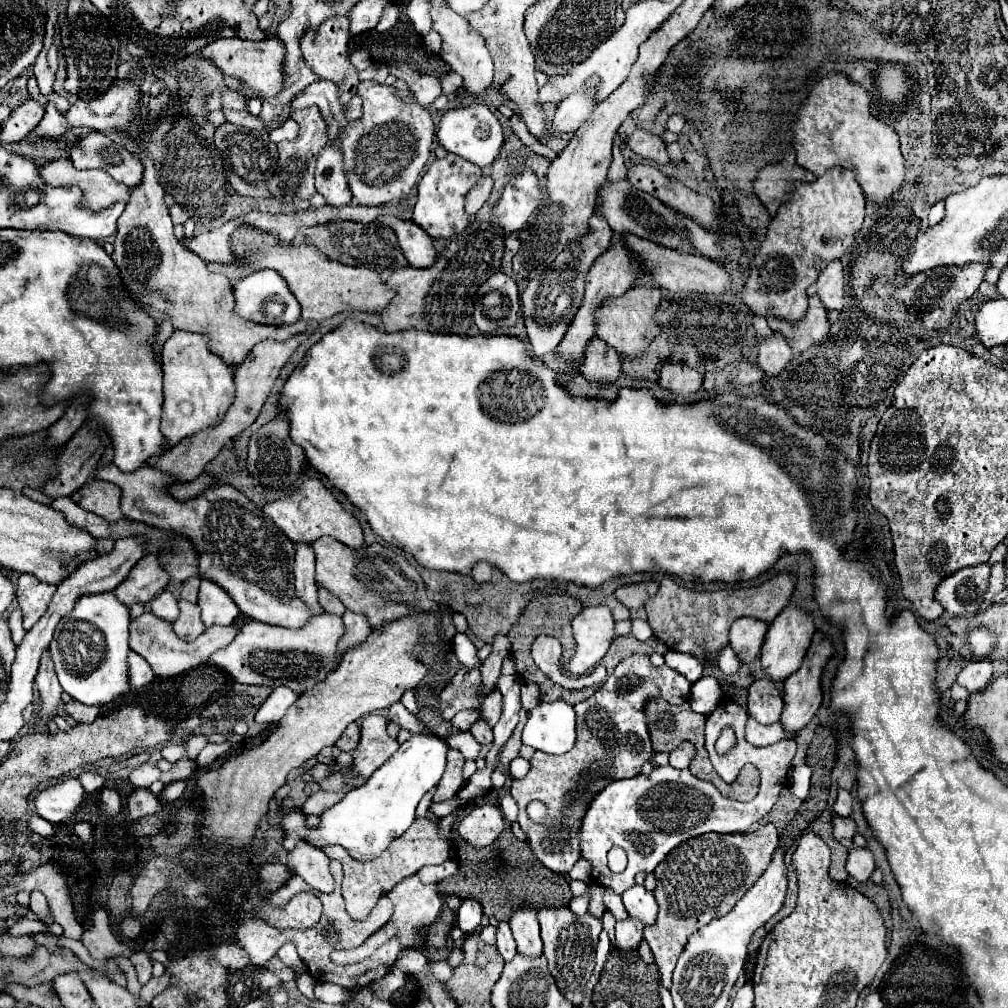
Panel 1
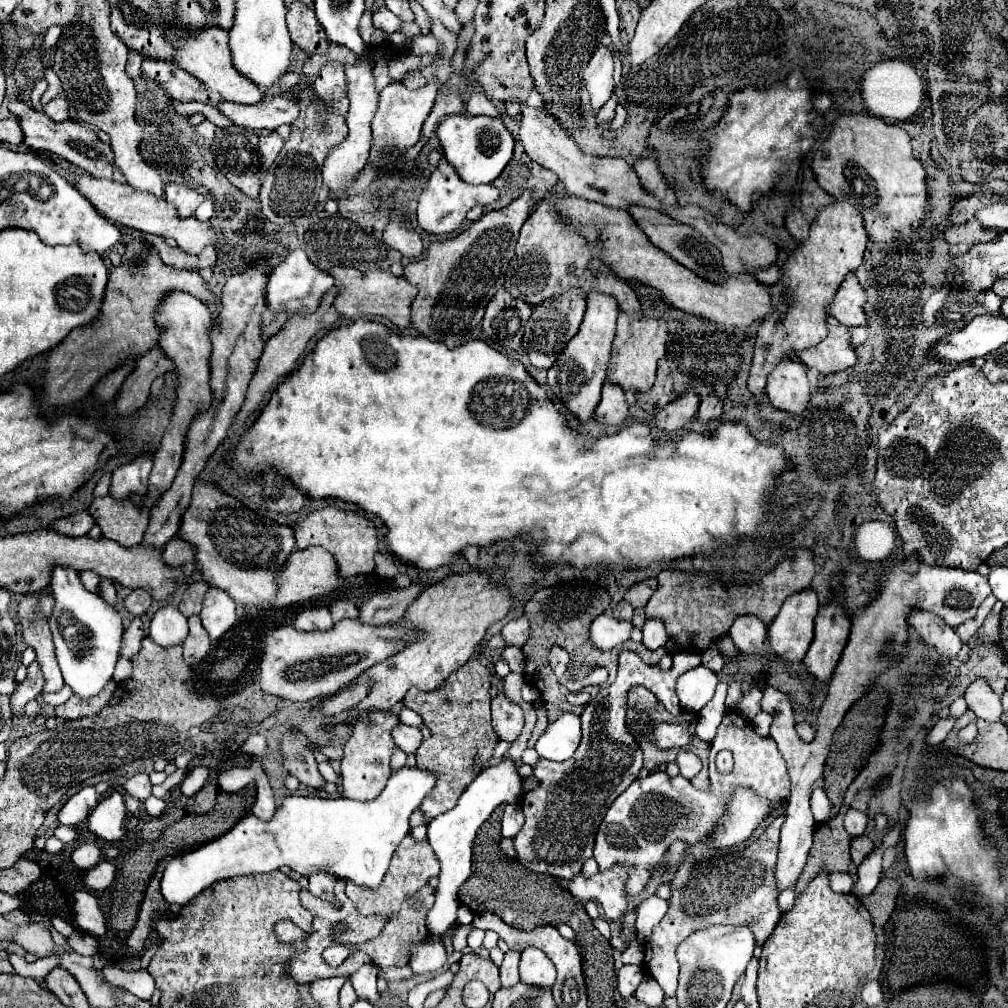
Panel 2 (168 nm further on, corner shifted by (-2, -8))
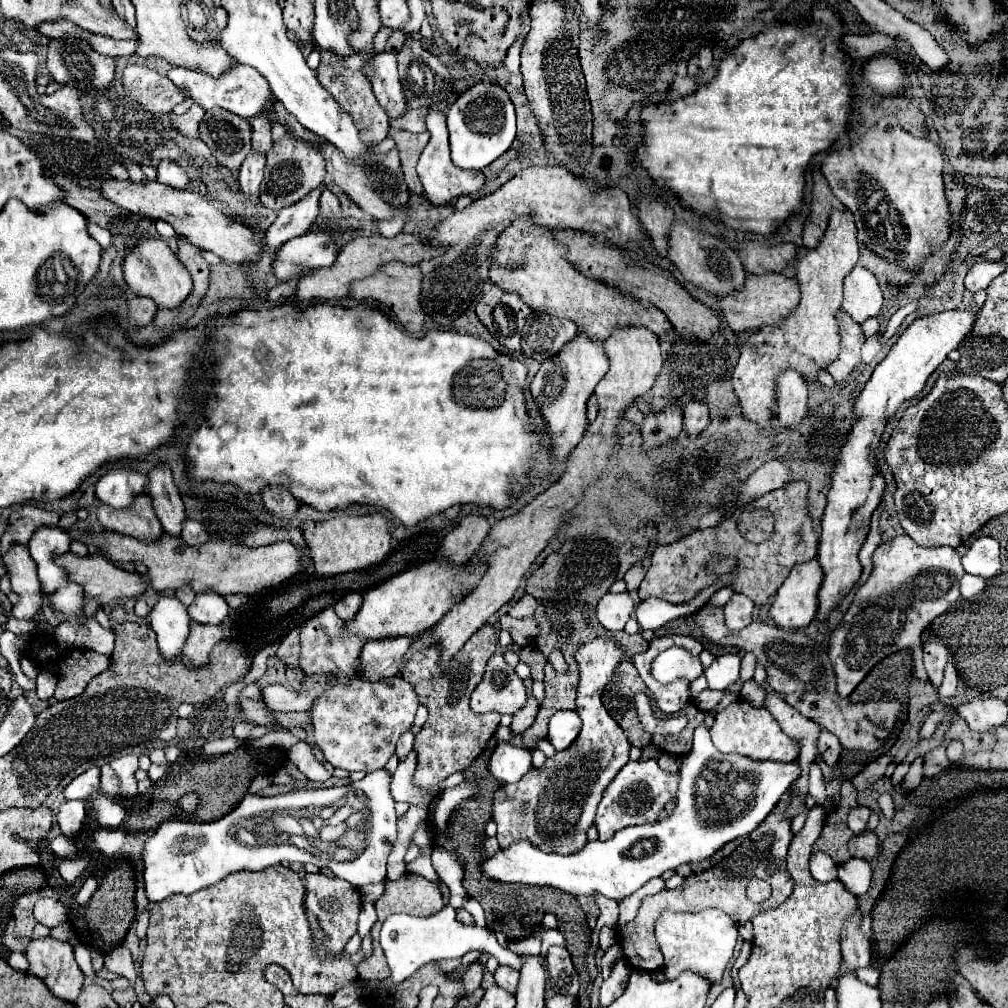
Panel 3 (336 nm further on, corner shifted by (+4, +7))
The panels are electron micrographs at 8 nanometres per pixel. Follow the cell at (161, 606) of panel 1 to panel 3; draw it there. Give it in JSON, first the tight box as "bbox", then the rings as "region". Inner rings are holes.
{"bbox":[149,596,189,660],"region":[[[161,596],[149,612],[149,626],[157,634],[157,644],[163,658],[171,660],[181,654],[181,648],[189,636],[187,608],[175,596]]]}

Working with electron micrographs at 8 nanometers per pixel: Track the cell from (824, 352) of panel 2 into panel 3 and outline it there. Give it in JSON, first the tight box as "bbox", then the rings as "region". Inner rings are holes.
{"bbox":[827,312,865,382],"region":[[[837,312],[837,324],[841,332],[841,352],[833,364],[827,364],[827,372],[835,378],[835,382],[841,382],[851,374],[851,370],[861,360],[861,346],[865,342],[865,336],[861,332],[861,326],[847,316],[847,312]]]}

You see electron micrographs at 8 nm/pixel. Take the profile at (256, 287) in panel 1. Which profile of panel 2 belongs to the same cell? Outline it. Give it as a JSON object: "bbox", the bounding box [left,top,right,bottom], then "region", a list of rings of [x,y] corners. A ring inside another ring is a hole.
{"bbox":[269,249,335,315],"region":[[[295,249],[283,263],[279,263],[269,275],[269,307],[275,311],[289,311],[289,315],[297,311],[315,311],[321,295],[335,285],[335,279],[319,269],[303,249]]]}

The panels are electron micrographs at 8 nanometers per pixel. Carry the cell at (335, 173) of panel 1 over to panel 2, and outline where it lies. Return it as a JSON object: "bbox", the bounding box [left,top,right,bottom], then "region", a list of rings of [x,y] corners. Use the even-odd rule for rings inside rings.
{"bbox":[323,59,379,191],"region":[[[357,59],[355,63],[347,63],[345,75],[349,79],[349,101],[351,101],[351,109],[347,115],[349,133],[347,133],[345,141],[339,143],[337,147],[333,147],[325,159],[323,183],[331,191],[341,191],[341,187],[345,187],[345,183],[353,183],[353,179],[357,179],[357,175],[359,175],[359,169],[365,167],[367,157],[369,157],[369,147],[371,147],[371,121],[373,121],[373,115],[375,115],[377,103],[379,103],[379,91],[375,89],[371,61]]]}

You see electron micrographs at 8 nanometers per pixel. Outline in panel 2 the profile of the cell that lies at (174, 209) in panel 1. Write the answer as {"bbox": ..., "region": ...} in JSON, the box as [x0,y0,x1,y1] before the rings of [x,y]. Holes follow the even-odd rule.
{"bbox":[165,183,205,217],"region":[[[167,183],[165,185],[165,199],[177,205],[177,211],[181,217],[193,215],[199,203],[205,199],[205,195],[197,193],[195,189],[183,185],[183,183]]]}

